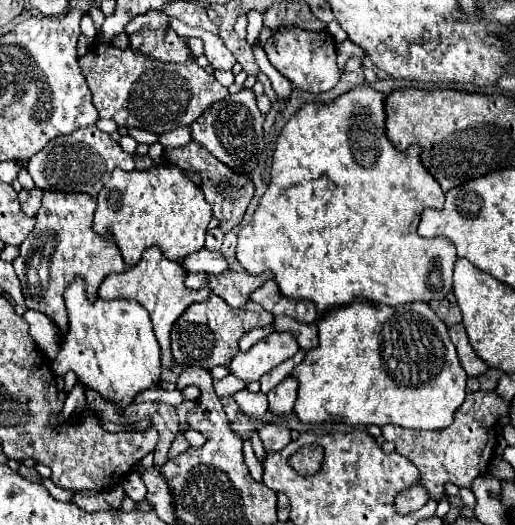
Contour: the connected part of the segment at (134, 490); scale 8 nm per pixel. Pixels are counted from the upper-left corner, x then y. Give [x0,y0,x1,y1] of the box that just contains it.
[122,471,146,501]

